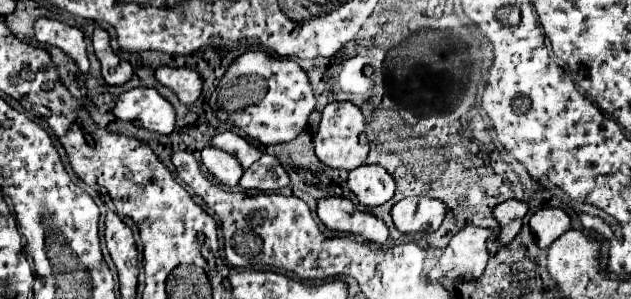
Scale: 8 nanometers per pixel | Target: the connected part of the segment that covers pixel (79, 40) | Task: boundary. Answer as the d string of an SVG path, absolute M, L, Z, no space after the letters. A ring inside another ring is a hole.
M38 18L34 24L34 32L36 32L36 40L40 44L50 44L50 46L60 48L68 58L72 58L76 62L76 66L82 74L88 72L90 62L86 56L86 44L84 44L84 36L78 28L72 28L58 20Z

